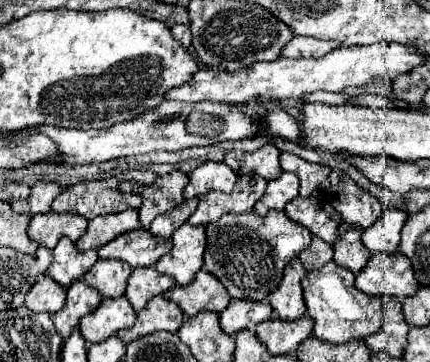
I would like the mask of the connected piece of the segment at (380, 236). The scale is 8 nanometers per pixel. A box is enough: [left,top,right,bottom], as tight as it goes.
[363,208,407,254]

